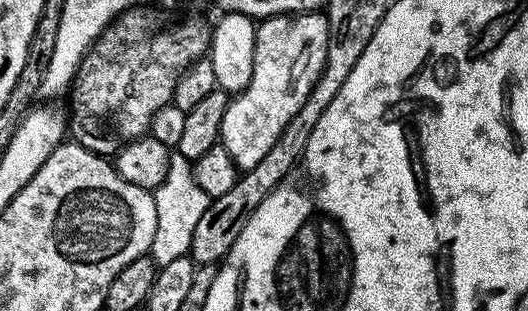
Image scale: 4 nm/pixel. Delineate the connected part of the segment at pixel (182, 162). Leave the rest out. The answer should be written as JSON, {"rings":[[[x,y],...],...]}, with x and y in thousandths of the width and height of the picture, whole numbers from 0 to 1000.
{"rings":[[[333,486],[322,495],[316,569],[292,611],[292,640],[295,646],[295,743],[282,814],[299,855],[305,855],[356,817],[362,762],[367,759],[369,733],[398,666],[402,640],[384,617],[384,608],[369,595],[362,518]]]}

